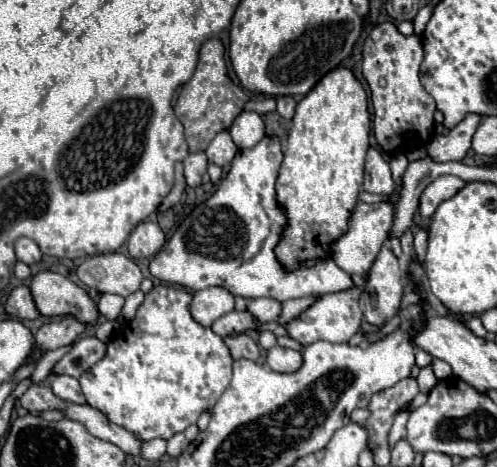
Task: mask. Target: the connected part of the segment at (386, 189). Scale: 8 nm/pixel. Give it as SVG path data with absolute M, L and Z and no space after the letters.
M369 148L369 152L367 152L363 190L373 192L373 194L381 194L381 196L389 196L395 190L395 182L391 178L389 164L381 156L381 152L375 148Z

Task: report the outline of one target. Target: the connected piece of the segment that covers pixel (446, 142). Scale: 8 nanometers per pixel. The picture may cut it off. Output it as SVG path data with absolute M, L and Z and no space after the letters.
M465 116L465 120L457 124L457 128L453 128L449 134L445 136L437 134L433 142L427 146L429 158L435 162L451 162L451 160L461 162L471 148L471 138L479 122L481 116Z

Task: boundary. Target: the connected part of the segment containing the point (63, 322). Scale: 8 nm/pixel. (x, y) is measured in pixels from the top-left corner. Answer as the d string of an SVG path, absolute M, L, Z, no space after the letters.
M67 316L67 318L61 318L57 322L51 322L51 324L43 324L39 328L39 332L35 334L35 344L37 348L41 348L43 352L47 350L55 350L59 346L67 346L67 344L73 344L81 334L83 334L85 326L81 322L77 322L75 318Z

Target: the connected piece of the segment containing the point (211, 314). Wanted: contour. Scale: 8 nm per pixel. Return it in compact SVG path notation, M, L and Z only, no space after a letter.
M205 288L193 294L189 312L201 326L211 326L217 318L235 308L235 296L229 296L225 288Z

